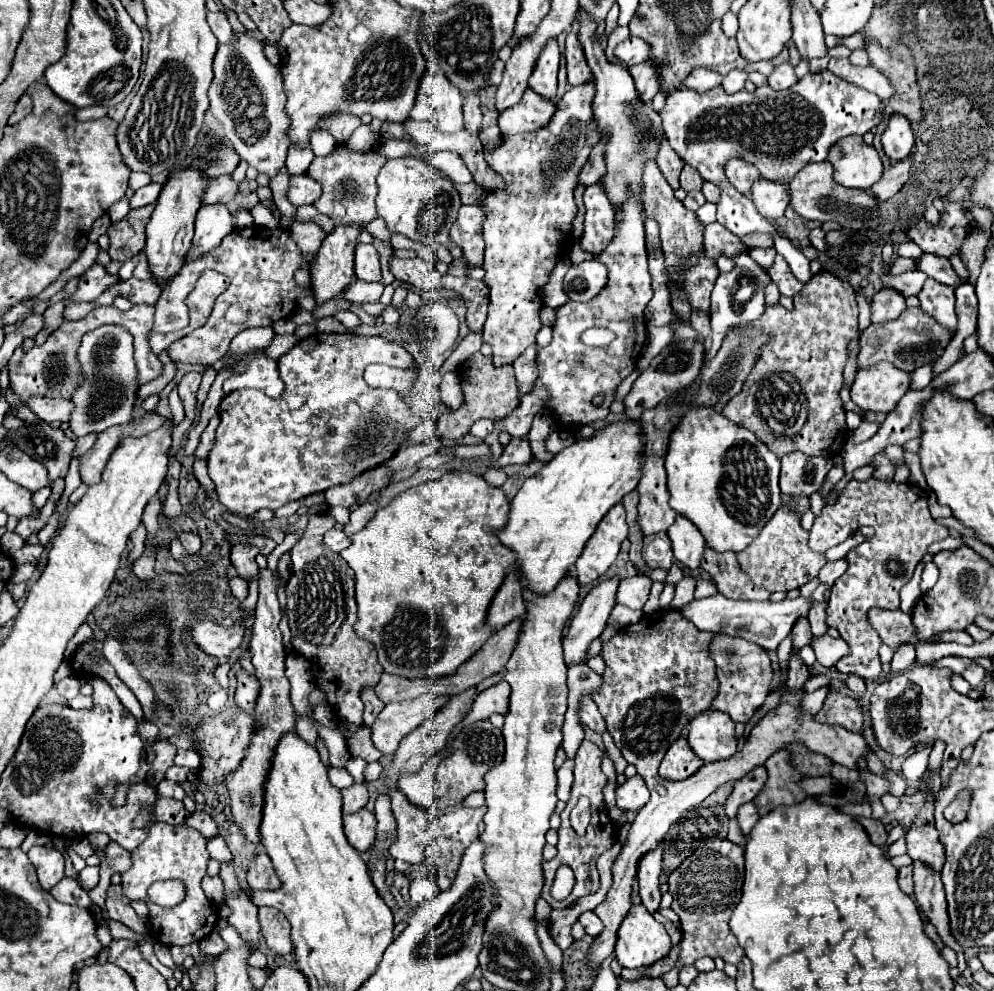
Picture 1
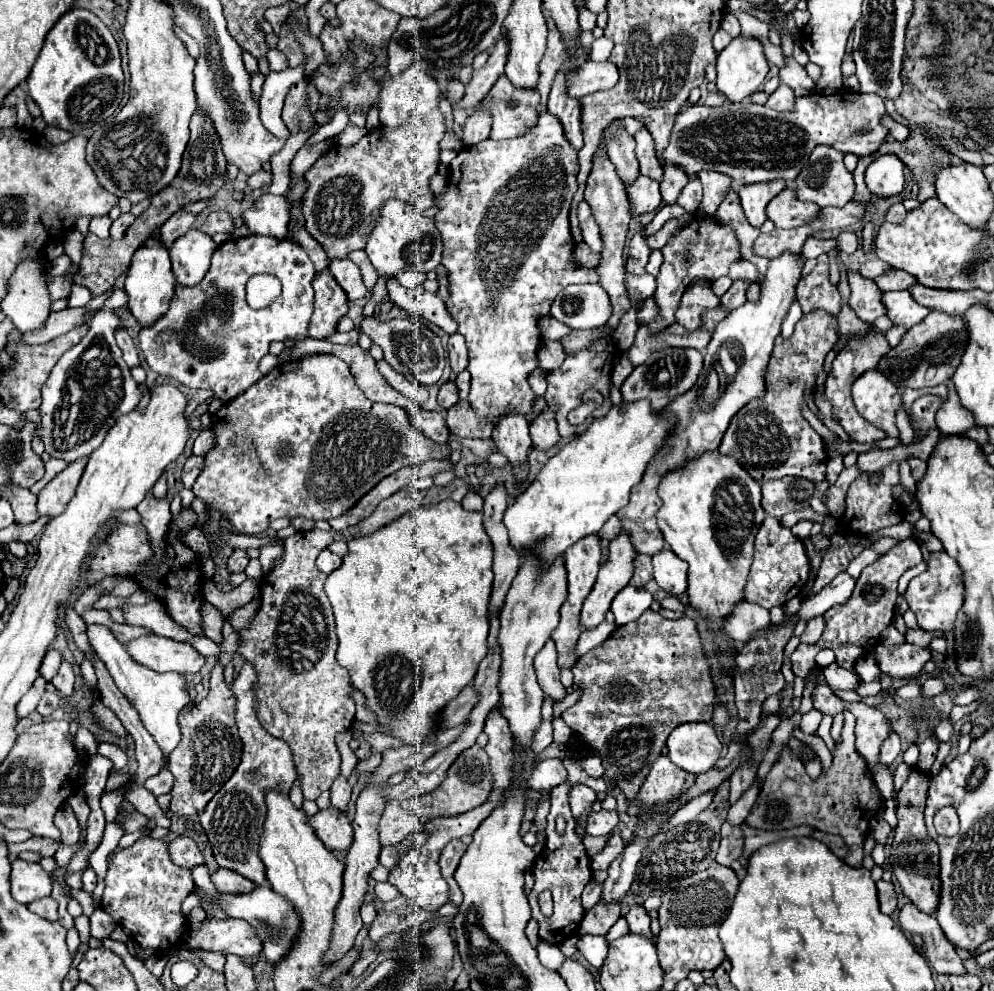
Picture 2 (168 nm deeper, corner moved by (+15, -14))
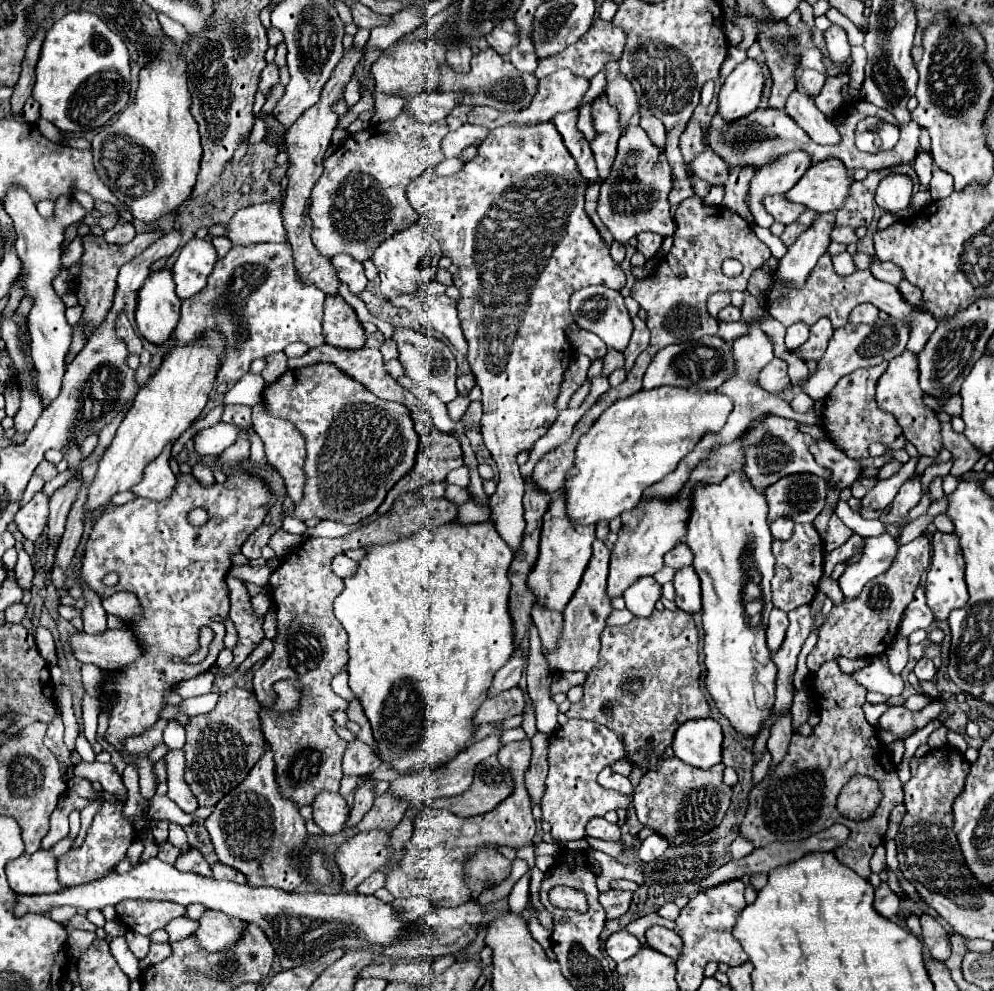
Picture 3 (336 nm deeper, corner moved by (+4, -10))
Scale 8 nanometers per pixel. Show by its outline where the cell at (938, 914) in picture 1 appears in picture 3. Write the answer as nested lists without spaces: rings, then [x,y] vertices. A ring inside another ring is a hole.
[[[922,914],[920,924],[922,924],[922,942],[932,954],[932,958],[946,962],[950,958],[950,940],[942,922],[938,922],[930,914]]]

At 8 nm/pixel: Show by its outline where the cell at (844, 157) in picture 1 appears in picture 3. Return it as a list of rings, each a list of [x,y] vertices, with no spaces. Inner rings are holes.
[[[828,158],[812,164],[784,196],[794,204],[802,204],[820,214],[836,212],[844,204],[852,182],[846,166],[836,158]]]

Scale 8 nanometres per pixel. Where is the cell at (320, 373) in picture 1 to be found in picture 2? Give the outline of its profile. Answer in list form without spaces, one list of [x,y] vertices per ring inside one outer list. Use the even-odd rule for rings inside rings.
[[[313,354],[313,356],[305,356],[301,360],[281,362],[269,374],[265,374],[257,384],[253,384],[249,390],[245,390],[241,396],[233,398],[231,402],[225,402],[211,416],[211,428],[215,432],[215,444],[205,454],[203,470],[201,470],[199,478],[197,478],[197,482],[193,484],[193,492],[211,510],[221,512],[221,516],[229,524],[233,524],[233,528],[237,532],[241,532],[241,534],[261,534],[261,532],[265,532],[269,528],[269,522],[275,520],[275,518],[293,518],[293,516],[303,516],[303,518],[311,518],[311,520],[337,518],[345,510],[349,510],[361,496],[365,496],[379,480],[383,480],[385,476],[397,472],[399,468],[413,466],[417,462],[431,460],[431,458],[449,460],[449,456],[451,456],[451,448],[437,448],[437,444],[433,444],[429,438],[419,434],[413,428],[413,424],[409,424],[409,412],[405,412],[405,408],[391,406],[391,404],[377,404],[377,402],[369,400],[365,396],[365,392],[361,392],[361,388],[357,388],[357,382],[353,380],[353,372],[349,372],[349,366],[343,360],[339,360],[339,356],[333,356],[333,354]],[[285,448],[289,448],[289,456],[283,452]],[[261,452],[263,452],[263,456],[259,456]]]

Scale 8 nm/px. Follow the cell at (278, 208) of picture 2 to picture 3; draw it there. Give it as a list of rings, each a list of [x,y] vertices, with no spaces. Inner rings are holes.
[[[282,202],[256,204],[238,210],[224,236],[233,245],[250,245],[263,242],[286,242],[286,230],[282,226]]]

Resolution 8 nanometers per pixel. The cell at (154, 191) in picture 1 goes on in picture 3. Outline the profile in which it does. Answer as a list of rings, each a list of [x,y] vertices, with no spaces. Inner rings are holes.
[[[130,222],[128,224],[116,224],[112,230],[104,232],[104,240],[108,244],[128,244],[134,236],[136,236],[136,232],[134,232],[134,226]]]

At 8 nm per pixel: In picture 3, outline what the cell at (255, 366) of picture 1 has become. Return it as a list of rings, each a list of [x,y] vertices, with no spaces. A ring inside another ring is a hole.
[[[252,244],[252,246],[232,246],[232,250],[216,262],[212,276],[208,276],[206,288],[184,300],[180,308],[180,322],[174,330],[178,344],[190,344],[200,338],[206,328],[218,328],[226,336],[226,360],[218,372],[218,382],[238,382],[248,370],[250,362],[272,352],[282,352],[290,342],[304,342],[310,348],[324,344],[322,336],[322,304],[326,294],[316,286],[304,286],[296,278],[292,248],[290,244]]]

